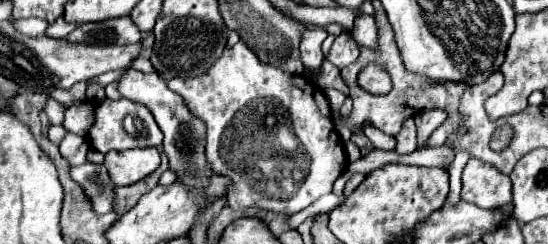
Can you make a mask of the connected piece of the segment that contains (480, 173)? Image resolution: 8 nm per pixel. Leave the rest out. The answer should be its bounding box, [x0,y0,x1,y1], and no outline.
[462,158,512,210]

